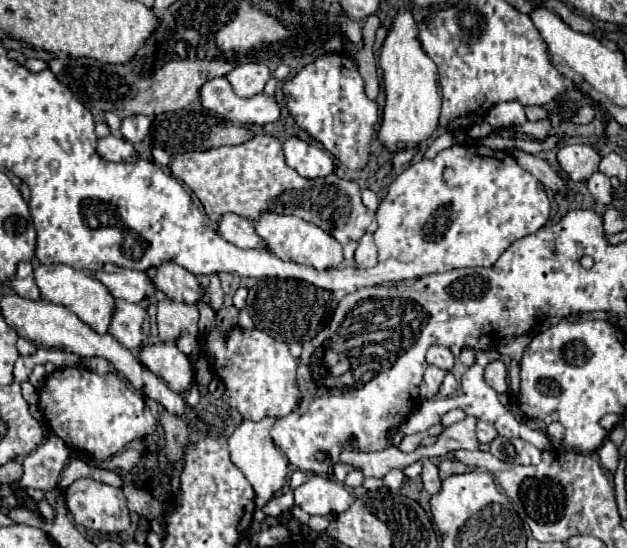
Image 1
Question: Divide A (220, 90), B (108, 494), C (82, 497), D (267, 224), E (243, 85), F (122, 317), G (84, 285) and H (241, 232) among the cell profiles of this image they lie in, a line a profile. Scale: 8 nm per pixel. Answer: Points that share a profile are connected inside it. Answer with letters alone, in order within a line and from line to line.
A
B C
D
E
F
G
H

